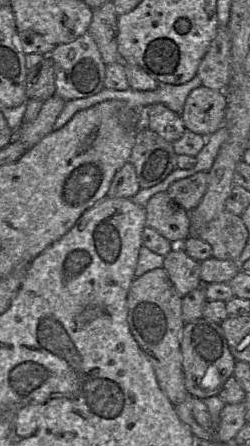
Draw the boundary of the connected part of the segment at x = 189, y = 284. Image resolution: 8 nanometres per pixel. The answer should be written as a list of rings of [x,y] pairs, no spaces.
[[[181,246],[174,247],[163,257],[163,268],[181,297],[203,286],[200,263],[191,258]]]

